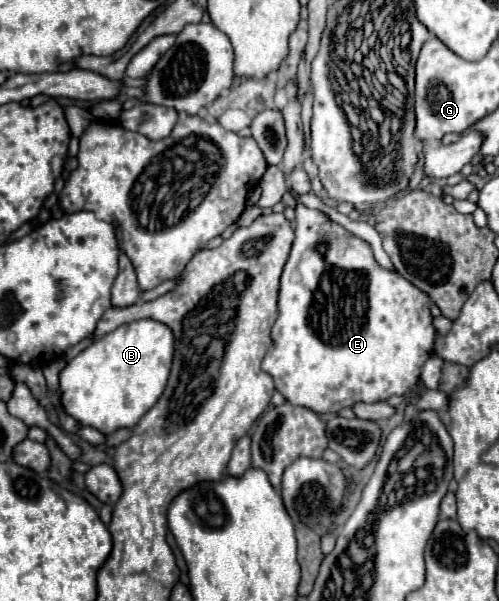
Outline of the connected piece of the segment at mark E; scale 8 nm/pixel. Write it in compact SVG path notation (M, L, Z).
M294 194L296 198L296 220L294 220L294 228L296 228L296 240L292 244L288 262L284 266L282 278L280 278L280 292L278 292L278 318L272 326L272 346L268 348L264 360L262 360L262 370L266 374L270 374L274 378L274 386L276 390L294 406L302 406L302 408L310 408L316 414L338 414L342 408L352 408L354 402L380 402L380 400L388 400L394 394L406 394L408 390L412 390L412 386L418 384L420 380L420 368L424 366L424 362L432 356L434 350L434 338L436 338L436 328L434 328L434 318L430 314L430 296L422 294L422 290L418 290L418 286L414 286L410 280L402 278L402 274L398 274L398 270L386 270L382 268L376 258L374 252L370 248L370 244L358 236L354 236L352 232L348 232L342 224L330 220L324 212L320 210L312 210L306 208L302 202L298 202L298 194Z

